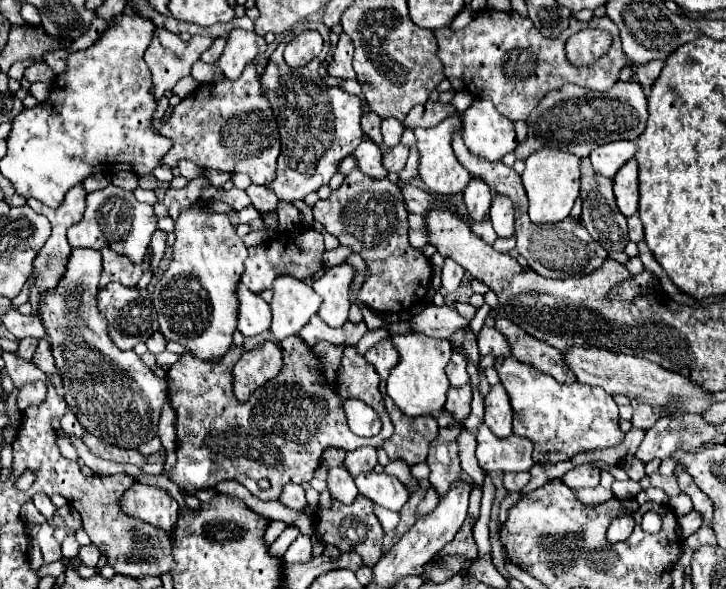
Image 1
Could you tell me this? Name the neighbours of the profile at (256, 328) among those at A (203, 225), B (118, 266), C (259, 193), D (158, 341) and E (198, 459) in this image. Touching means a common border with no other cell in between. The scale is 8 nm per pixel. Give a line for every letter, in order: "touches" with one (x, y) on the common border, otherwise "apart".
A: touches (238, 304)
B: apart
C: apart
D: apart
E: touches (256, 334)

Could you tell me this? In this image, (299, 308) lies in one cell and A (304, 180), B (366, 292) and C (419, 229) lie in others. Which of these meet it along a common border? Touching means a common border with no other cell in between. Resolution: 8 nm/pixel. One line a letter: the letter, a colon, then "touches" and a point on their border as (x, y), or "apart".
A: apart
B: apart
C: apart

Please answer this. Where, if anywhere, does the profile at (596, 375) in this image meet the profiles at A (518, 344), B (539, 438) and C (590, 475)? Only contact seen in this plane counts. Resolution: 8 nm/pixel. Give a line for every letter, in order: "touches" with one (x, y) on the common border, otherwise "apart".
A: touches (568, 366)
B: touches (595, 385)
C: apart

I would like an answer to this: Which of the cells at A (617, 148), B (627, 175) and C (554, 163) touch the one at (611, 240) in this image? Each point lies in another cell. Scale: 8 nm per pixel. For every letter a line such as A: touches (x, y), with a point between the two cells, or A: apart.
A: touches (598, 172)
B: touches (616, 201)
C: touches (580, 177)

